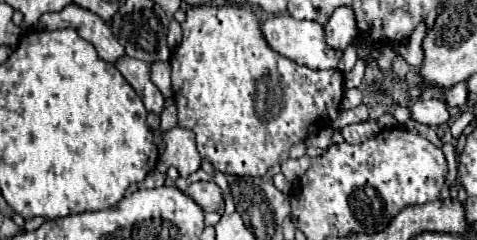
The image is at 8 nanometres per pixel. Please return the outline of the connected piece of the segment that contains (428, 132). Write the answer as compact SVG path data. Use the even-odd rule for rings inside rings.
M409 121L409 127L411 127L411 129L415 129L419 135L423 135L425 139L429 139L433 145L437 145L437 147L441 147L441 145L443 145L443 143L441 143L441 139L437 137L437 133L435 133L435 129L433 129L433 127L419 125L417 121Z

